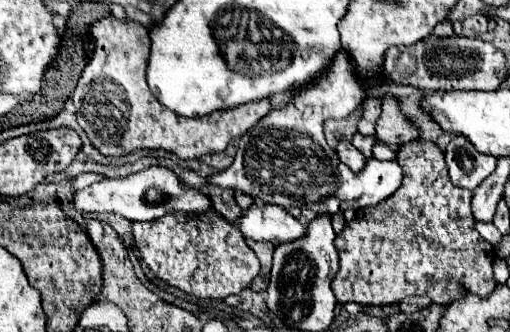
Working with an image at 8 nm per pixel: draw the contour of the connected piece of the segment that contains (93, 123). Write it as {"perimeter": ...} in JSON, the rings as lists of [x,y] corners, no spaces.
{"perimeter":[[[109,16],[97,20],[91,26],[91,34],[95,36],[95,52],[87,62],[73,94],[79,126],[85,130],[91,144],[107,158],[119,158],[143,148],[167,150],[183,160],[223,152],[233,138],[243,136],[273,110],[271,100],[263,98],[231,112],[215,112],[203,118],[179,116],[165,108],[147,86],[145,70],[151,40],[139,22],[121,22]]]}

